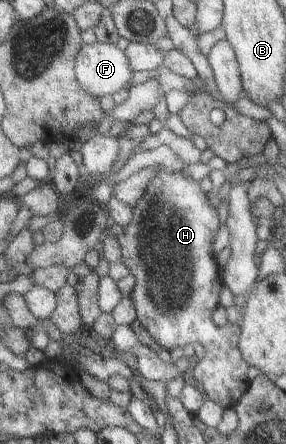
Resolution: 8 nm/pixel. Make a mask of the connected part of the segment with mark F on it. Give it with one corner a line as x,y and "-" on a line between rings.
95,41
90,44
82,43
77,50
74,77
87,94
99,99
128,87
132,72
124,51
115,45

